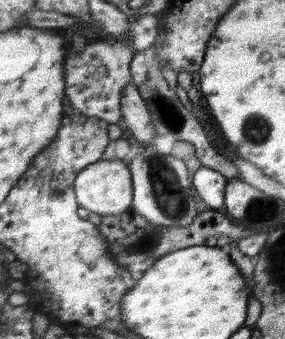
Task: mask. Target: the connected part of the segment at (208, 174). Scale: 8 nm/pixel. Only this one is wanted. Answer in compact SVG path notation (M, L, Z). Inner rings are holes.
M201 166L193 174L193 187L197 188L203 204L217 210L224 204L225 188L229 179L221 172Z

